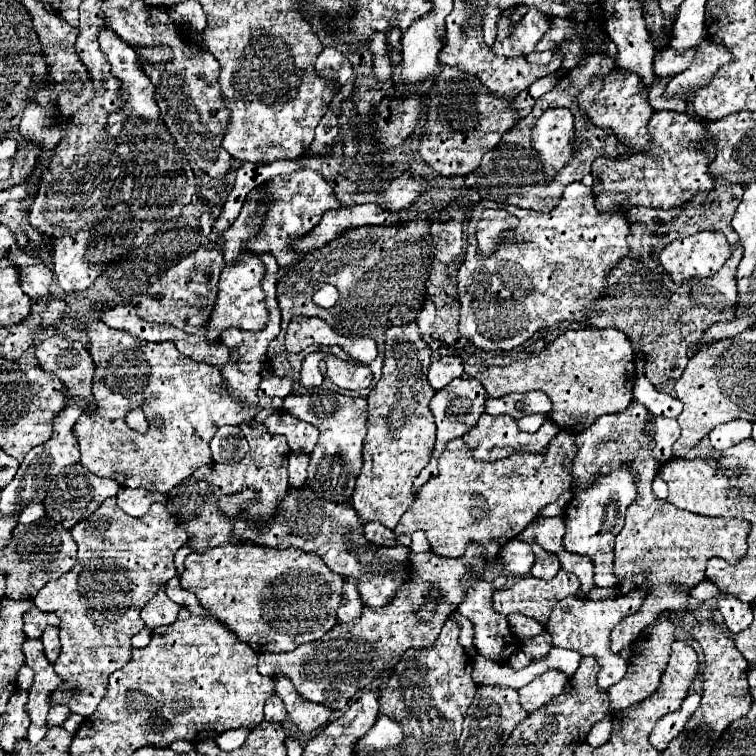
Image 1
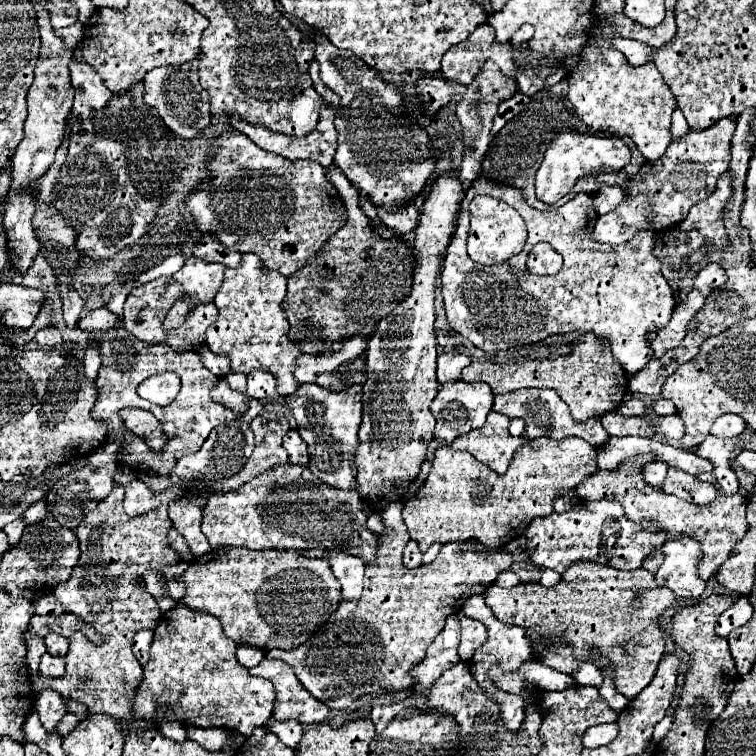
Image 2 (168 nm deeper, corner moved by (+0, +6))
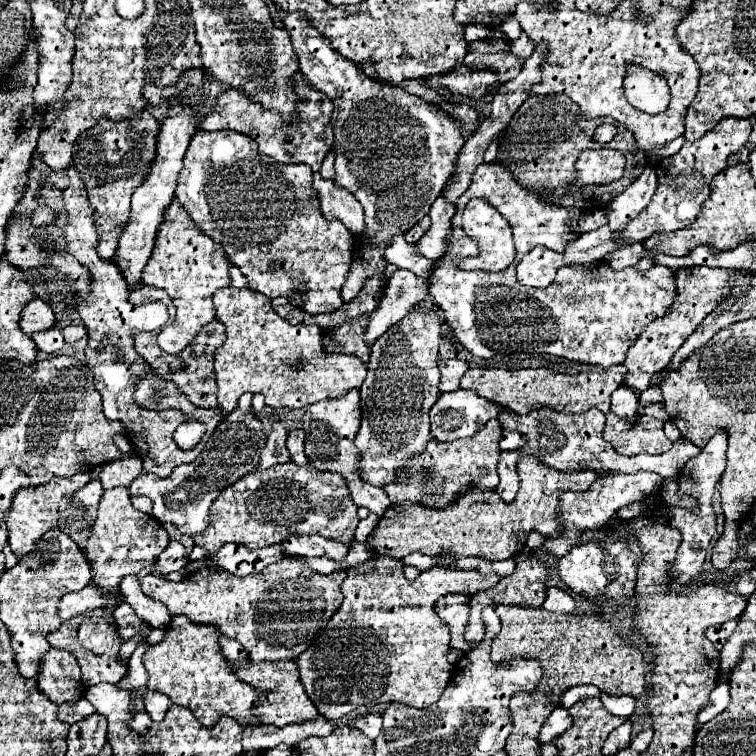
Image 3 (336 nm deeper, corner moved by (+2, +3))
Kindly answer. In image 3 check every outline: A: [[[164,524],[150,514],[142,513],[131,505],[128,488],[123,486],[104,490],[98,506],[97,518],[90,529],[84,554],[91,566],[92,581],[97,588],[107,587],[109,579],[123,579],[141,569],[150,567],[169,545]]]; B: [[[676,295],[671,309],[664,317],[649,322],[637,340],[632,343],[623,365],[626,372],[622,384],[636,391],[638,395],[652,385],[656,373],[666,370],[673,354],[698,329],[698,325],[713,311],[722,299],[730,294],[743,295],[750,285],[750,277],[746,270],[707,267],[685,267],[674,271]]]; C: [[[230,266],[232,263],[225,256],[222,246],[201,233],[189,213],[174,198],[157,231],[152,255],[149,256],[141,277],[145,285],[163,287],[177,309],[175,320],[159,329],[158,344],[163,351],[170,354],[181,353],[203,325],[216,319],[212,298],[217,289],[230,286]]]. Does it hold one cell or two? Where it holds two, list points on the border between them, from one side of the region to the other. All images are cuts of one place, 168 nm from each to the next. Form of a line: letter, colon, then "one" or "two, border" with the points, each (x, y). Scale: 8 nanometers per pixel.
A: one
B: one
C: one

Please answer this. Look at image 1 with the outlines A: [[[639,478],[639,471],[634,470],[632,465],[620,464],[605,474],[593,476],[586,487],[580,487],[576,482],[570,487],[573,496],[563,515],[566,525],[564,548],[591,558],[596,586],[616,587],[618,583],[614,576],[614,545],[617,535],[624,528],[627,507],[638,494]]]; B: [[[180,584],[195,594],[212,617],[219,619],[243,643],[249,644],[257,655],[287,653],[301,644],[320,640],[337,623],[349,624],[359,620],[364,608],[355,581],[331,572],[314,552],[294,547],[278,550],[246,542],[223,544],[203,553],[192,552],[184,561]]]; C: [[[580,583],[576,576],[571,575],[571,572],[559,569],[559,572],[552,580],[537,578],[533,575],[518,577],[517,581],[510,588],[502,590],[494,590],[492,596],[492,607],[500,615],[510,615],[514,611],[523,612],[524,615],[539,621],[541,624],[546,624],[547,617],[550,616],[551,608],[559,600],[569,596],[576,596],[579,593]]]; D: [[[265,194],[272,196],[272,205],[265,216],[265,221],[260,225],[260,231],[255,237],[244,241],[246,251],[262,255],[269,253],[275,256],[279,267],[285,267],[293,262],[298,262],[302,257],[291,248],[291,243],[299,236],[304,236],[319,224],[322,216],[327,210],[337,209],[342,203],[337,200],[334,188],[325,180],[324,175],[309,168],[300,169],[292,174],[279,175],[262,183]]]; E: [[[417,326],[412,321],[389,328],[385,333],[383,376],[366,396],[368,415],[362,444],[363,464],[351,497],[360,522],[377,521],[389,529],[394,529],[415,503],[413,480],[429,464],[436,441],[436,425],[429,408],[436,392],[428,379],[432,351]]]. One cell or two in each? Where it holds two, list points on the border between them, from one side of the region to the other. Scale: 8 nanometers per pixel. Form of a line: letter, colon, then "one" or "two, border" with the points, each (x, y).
A: one
B: two, border (344, 579), (340, 603), (336, 609), (338, 622)
C: one
D: one
E: one

